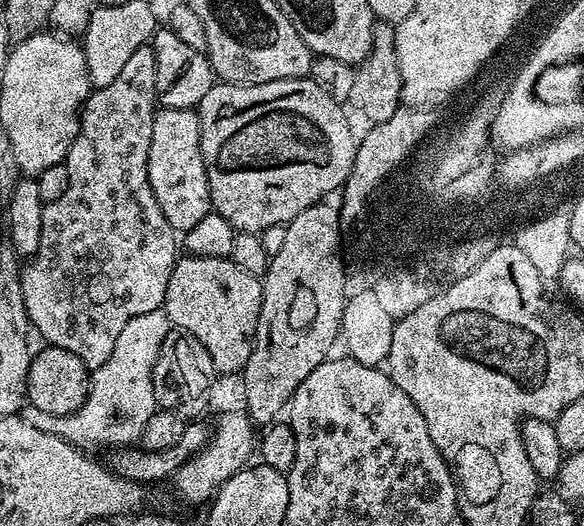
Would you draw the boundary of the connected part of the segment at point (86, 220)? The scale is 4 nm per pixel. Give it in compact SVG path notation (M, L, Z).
M151 46L139 47L134 49L134 53L127 59L122 73L118 73L118 77L114 77L114 81L110 81L110 85L97 87L89 94L80 113L80 128L68 150L66 162L70 173L70 185L66 185L66 193L62 193L62 197L58 197L58 201L44 205L42 237L38 241L38 249L23 264L20 272L22 297L26 301L29 324L35 330L36 327L40 330L45 344L61 347L74 353L74 357L78 357L78 361L82 361L85 368L88 369L101 367L106 361L106 357L110 357L110 353L114 353L114 341L118 341L118 333L122 333L126 321L147 311L158 311L163 308L166 285L170 285L170 273L178 258L177 232L172 230L170 221L166 221L166 217L162 217L162 209L158 209L158 201L154 197L154 189L150 189L150 177L148 176L150 133L154 133L154 117L158 110L156 86L154 85L154 73L157 69L154 66L154 53Z

